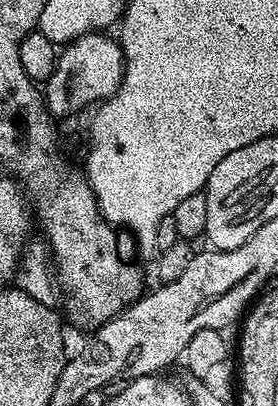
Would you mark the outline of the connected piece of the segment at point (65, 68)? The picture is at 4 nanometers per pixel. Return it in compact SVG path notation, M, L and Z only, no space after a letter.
M104 31L87 33L76 41L68 42L59 50L54 71L48 76L48 80L42 89L44 103L53 118L72 117L75 113L82 112L83 109L89 108L88 110L91 110L93 107L107 101L109 97L113 97L118 91L124 74L124 52L120 49L119 40L115 36L107 37L108 35Z

